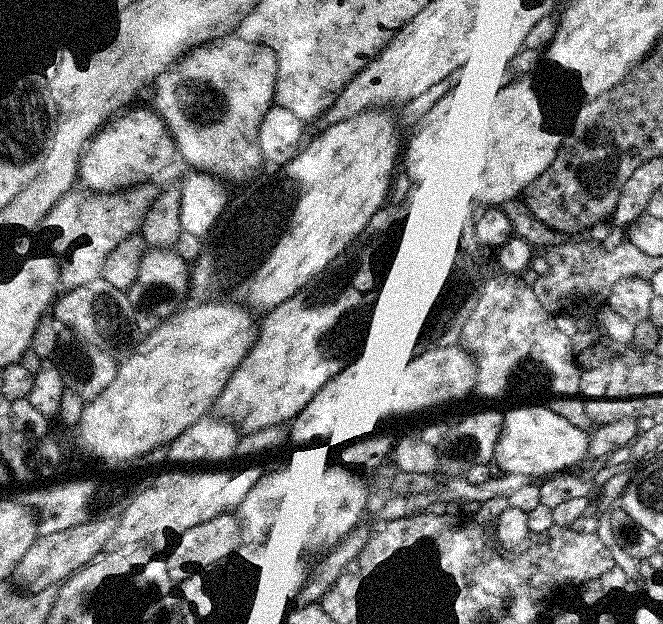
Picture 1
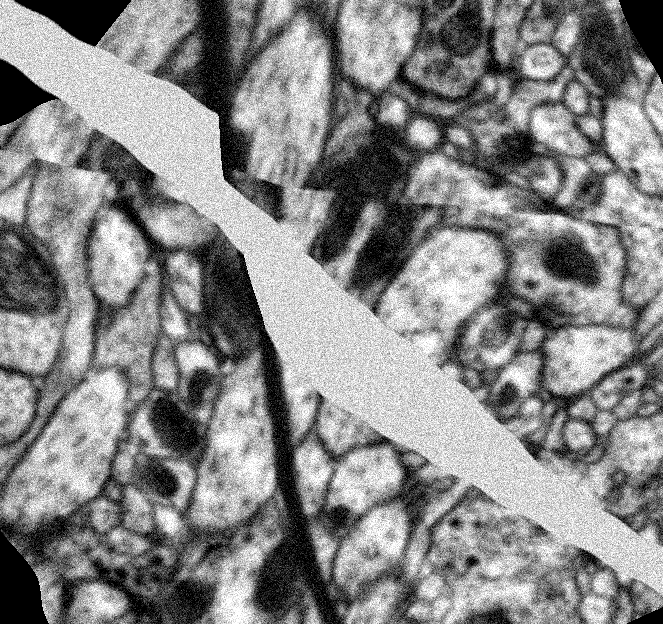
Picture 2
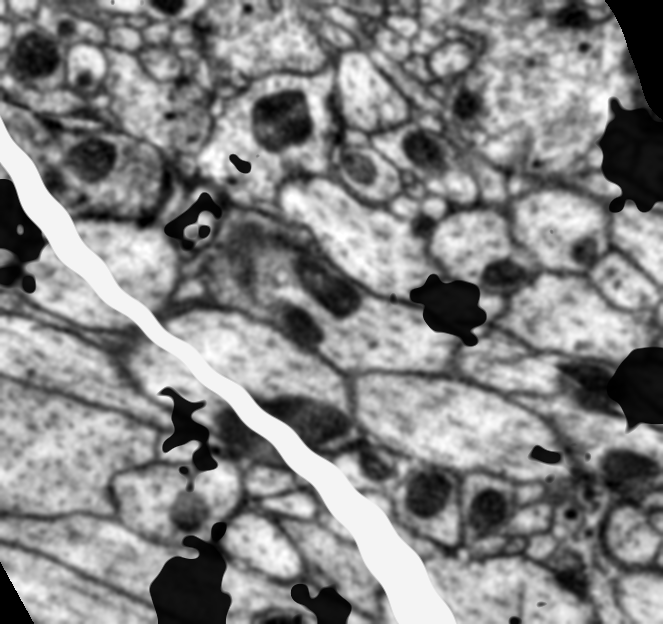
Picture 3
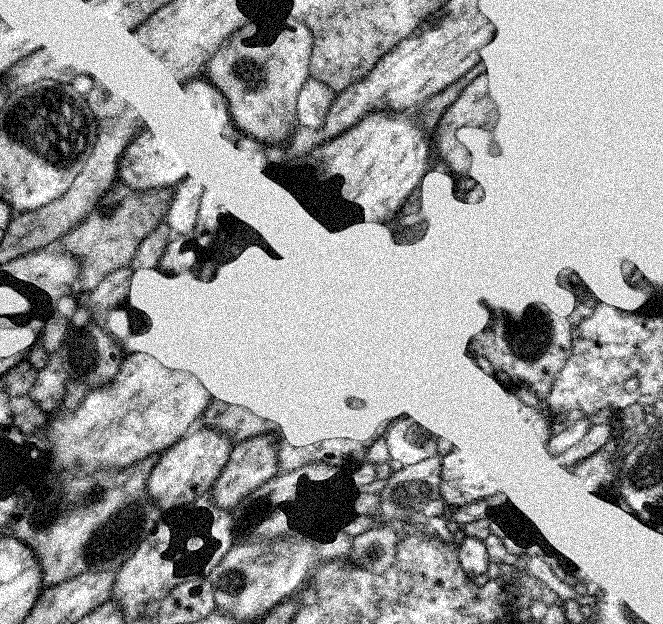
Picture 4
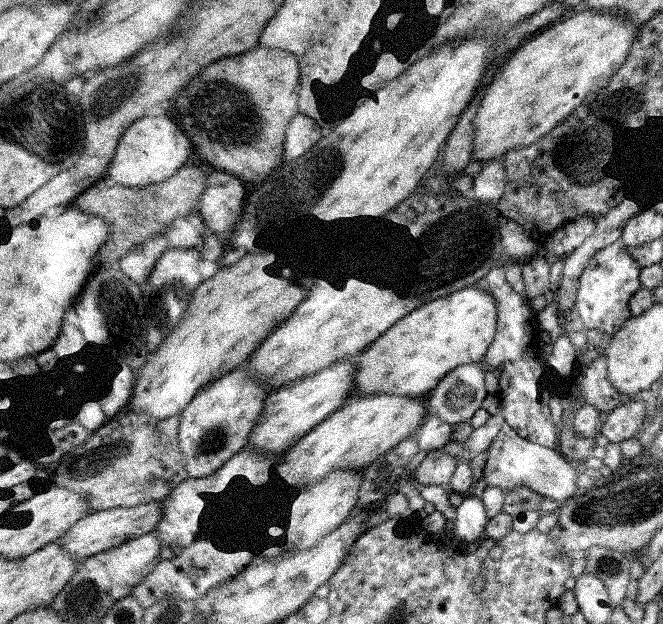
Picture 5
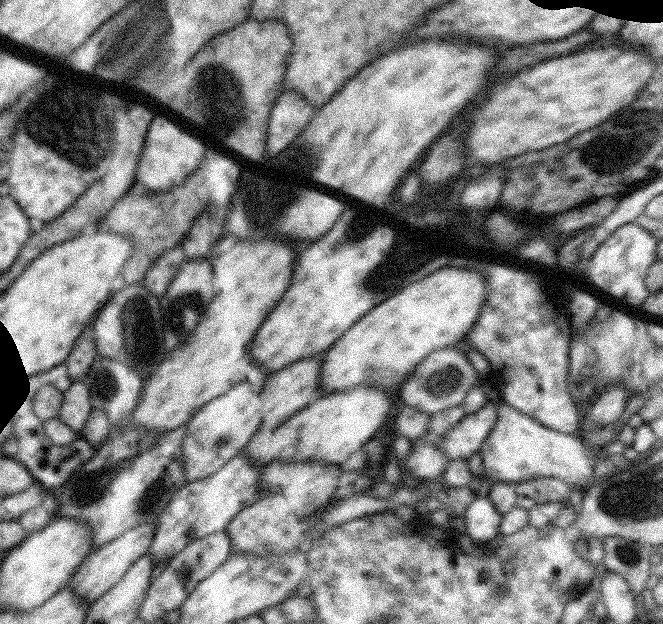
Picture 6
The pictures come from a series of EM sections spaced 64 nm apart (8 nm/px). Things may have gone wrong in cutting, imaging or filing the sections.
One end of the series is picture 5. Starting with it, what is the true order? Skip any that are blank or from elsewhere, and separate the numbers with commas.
5, 6, 2, 1, 3, 4

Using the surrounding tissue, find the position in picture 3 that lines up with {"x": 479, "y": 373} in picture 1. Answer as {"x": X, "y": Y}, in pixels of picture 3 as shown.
{"x": 286, "y": 171}

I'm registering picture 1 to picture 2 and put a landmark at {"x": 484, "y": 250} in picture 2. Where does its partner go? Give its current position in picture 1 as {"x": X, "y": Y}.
{"x": 474, "y": 371}

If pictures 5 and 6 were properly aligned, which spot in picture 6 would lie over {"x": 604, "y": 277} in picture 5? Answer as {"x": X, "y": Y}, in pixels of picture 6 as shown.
{"x": 623, "y": 250}

